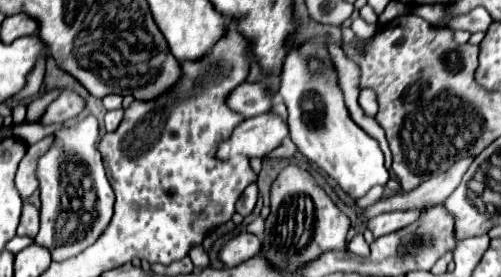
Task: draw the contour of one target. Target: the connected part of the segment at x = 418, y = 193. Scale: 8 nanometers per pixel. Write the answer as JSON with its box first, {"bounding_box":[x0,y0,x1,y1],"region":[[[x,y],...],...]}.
{"bounding_box":[362,157,472,219],"region":[[[470,157],[460,159],[446,173],[420,183],[416,189],[412,189],[408,193],[402,191],[402,193],[396,193],[392,197],[378,199],[374,205],[366,207],[362,211],[362,215],[366,219],[372,219],[378,213],[388,213],[388,211],[398,211],[398,209],[428,209],[428,207],[434,207],[434,205],[442,203],[444,199],[448,199],[448,195],[460,185],[460,179],[466,173],[470,163],[472,163]]]}

